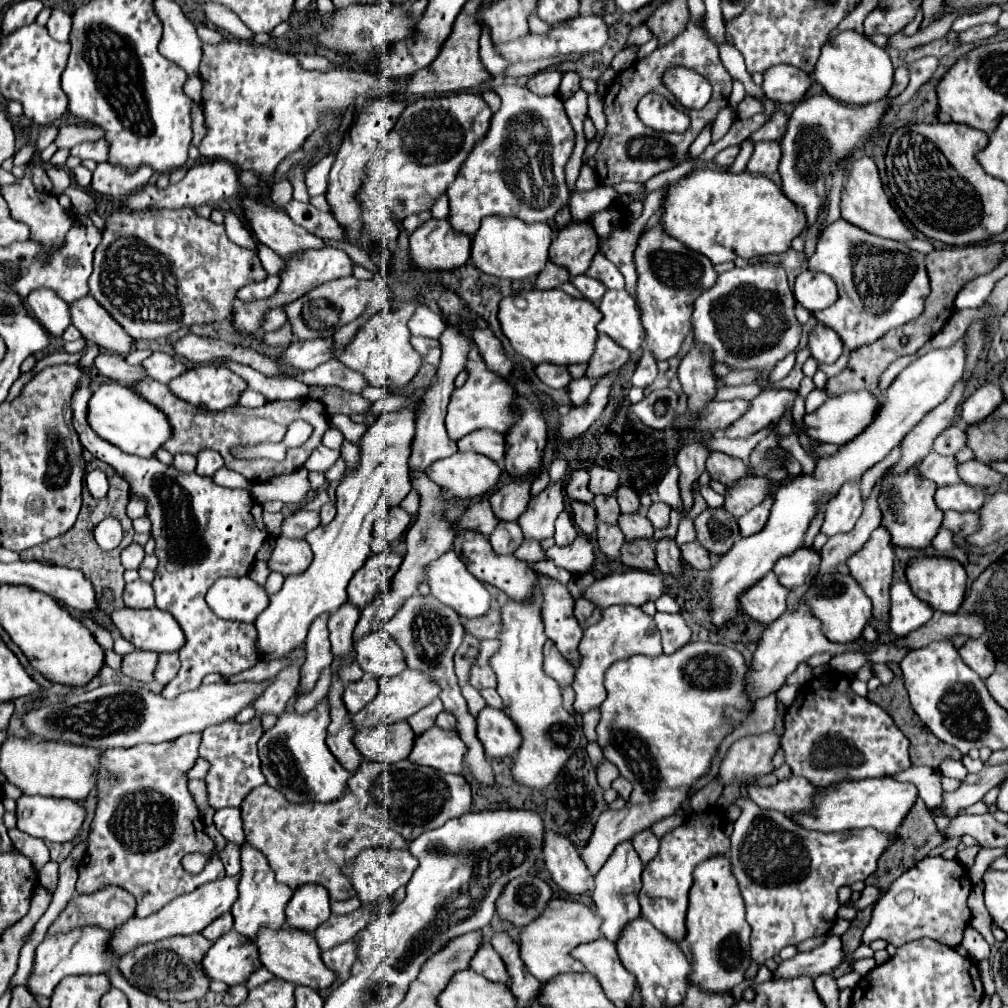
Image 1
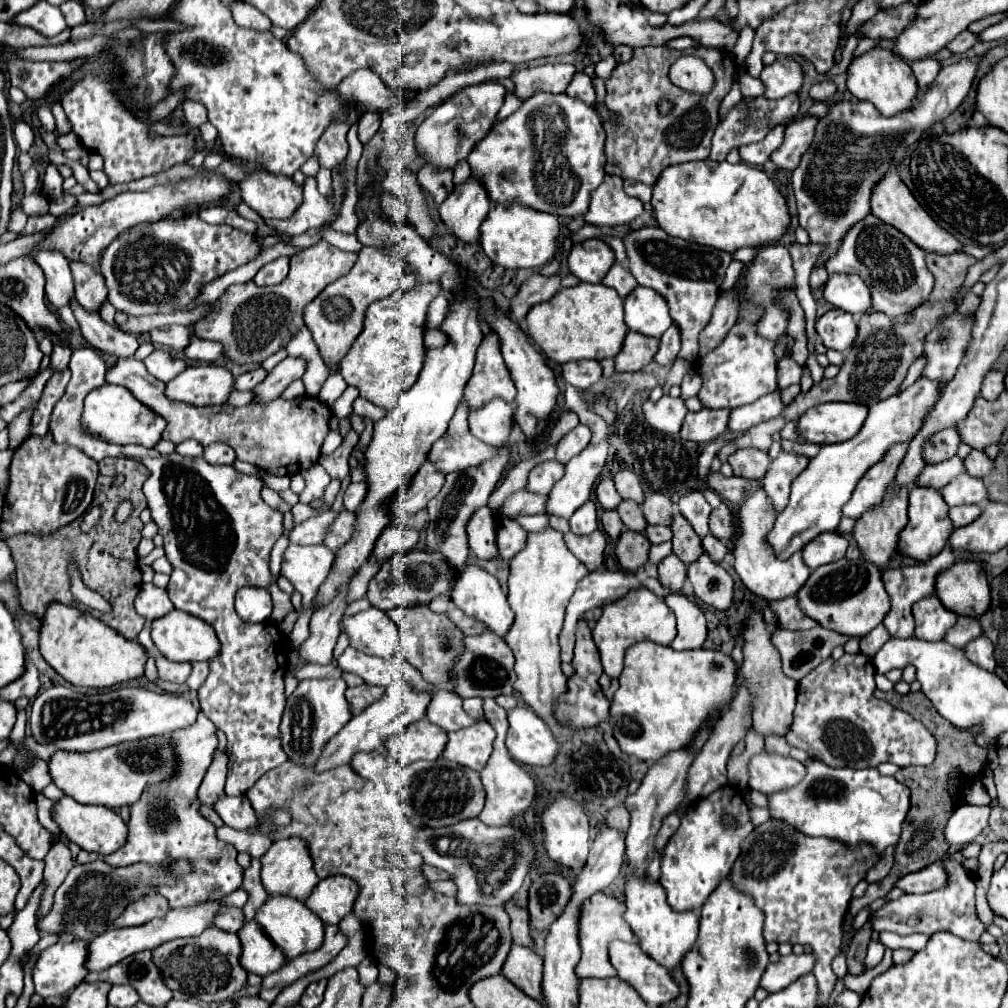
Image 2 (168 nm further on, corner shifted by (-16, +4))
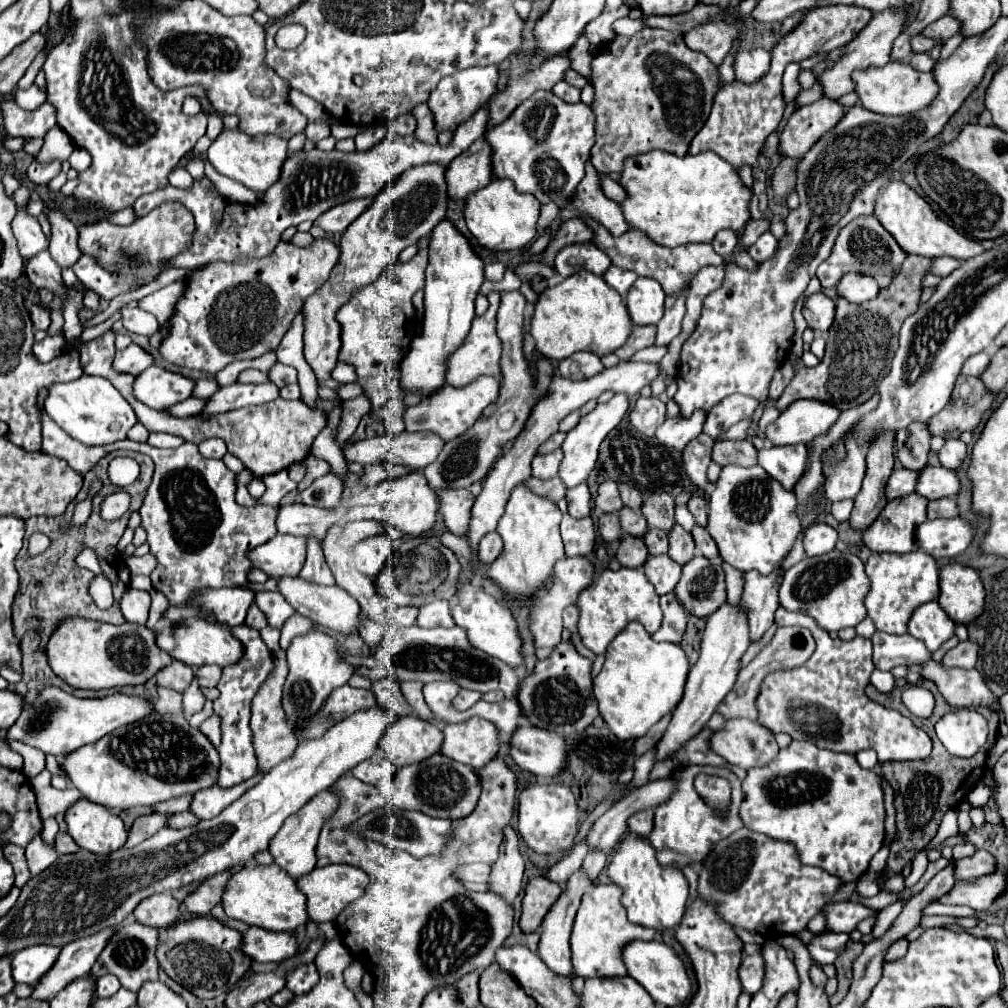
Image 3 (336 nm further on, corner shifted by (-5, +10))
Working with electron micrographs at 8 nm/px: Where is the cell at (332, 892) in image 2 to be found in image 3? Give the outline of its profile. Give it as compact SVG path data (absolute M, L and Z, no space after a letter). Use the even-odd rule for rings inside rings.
M331 864L331 866L315 868L311 874L307 874L305 878L297 880L299 890L307 896L307 914L317 924L335 920L337 914L349 902L357 900L365 892L367 884L369 884L369 876L363 870L359 870L355 866L347 866L347 864Z

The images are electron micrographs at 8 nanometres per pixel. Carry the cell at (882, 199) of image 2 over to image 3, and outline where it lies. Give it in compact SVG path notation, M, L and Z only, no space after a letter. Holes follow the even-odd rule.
M891 180L885 186L885 190L879 192L873 214L879 218L883 228L889 234L893 234L893 238L897 238L899 246L903 246L903 250L907 254L919 254L919 256L927 256L927 258L953 256L959 260L969 260L983 252L981 242L959 234L951 224L939 220L939 216L931 210L931 206L921 196L917 196L907 184L899 182L899 180Z

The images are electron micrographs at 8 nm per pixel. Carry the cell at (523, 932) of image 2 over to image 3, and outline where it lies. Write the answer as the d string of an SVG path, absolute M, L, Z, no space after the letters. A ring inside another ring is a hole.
M511 826L505 828L505 838L499 850L499 860L491 866L491 874L487 878L487 888L505 898L509 906L513 906L523 880L525 862L519 852L517 834Z

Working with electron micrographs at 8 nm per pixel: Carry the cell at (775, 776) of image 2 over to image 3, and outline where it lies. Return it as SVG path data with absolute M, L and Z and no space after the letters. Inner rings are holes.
M745 718L727 720L725 730L711 736L711 748L743 770L771 764L779 754L773 732Z

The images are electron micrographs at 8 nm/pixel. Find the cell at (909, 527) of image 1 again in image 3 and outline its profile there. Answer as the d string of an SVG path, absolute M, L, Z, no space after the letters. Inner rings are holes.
M907 494L887 502L873 526L863 534L863 542L875 552L907 554L919 550L915 530L927 520L927 498Z

